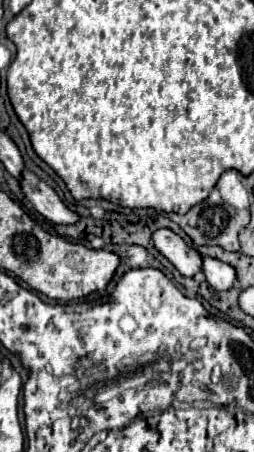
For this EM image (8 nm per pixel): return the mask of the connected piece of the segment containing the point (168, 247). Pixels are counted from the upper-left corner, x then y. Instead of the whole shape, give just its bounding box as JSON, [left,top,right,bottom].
[152,228,202,276]

